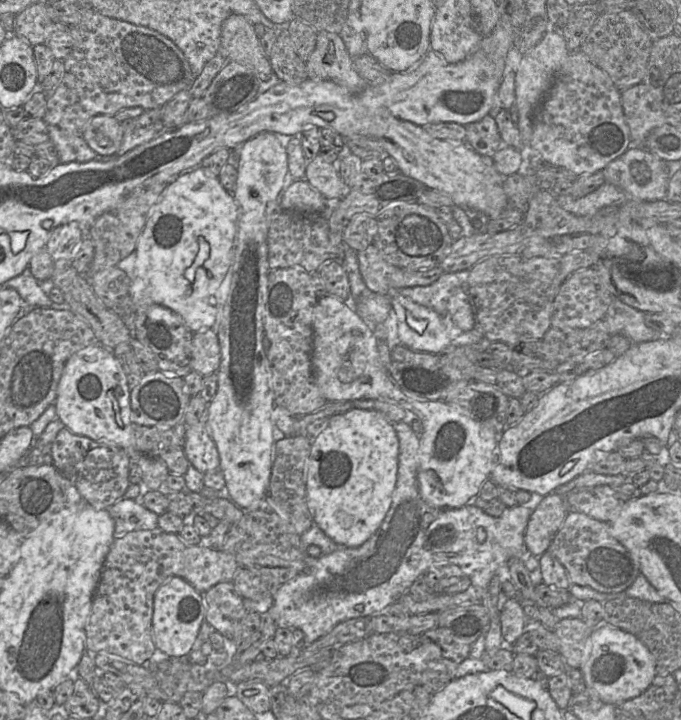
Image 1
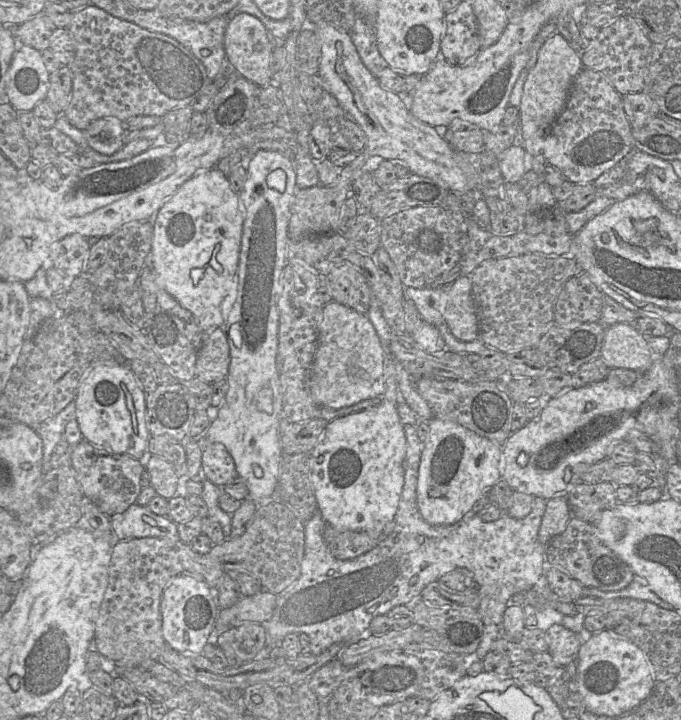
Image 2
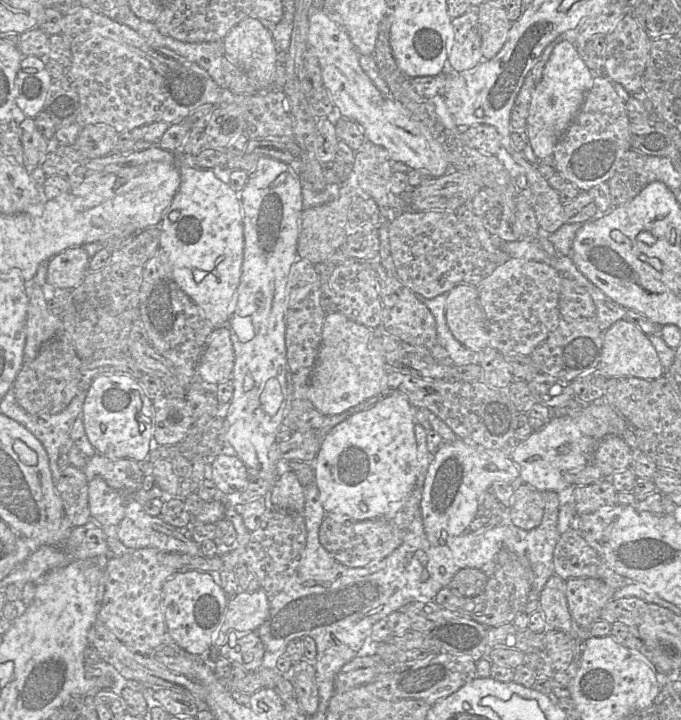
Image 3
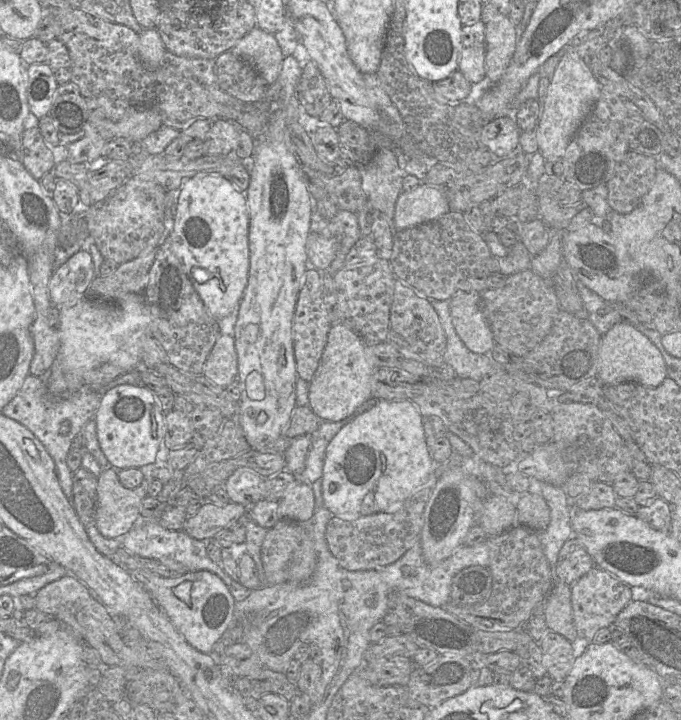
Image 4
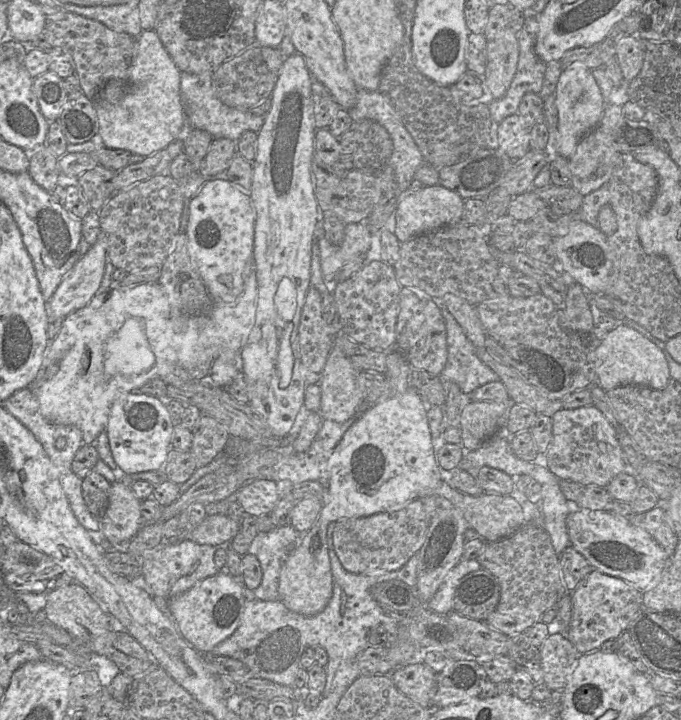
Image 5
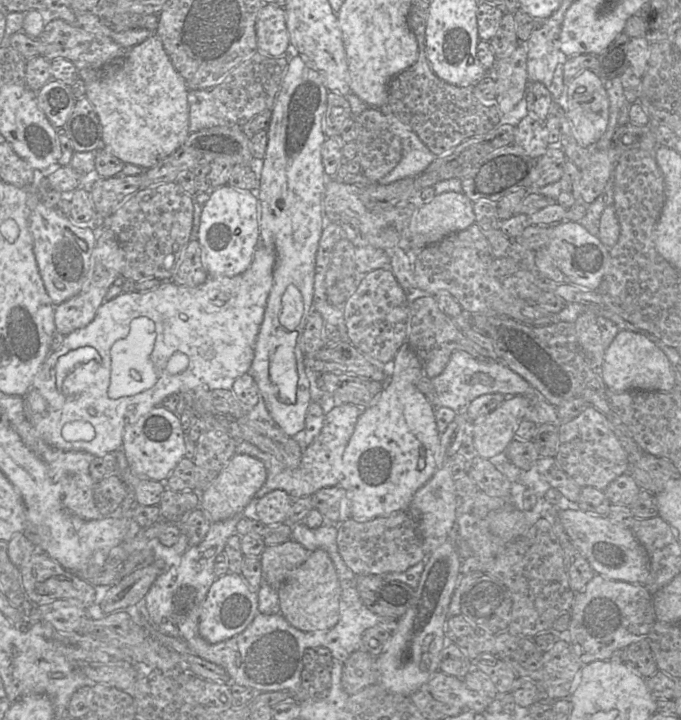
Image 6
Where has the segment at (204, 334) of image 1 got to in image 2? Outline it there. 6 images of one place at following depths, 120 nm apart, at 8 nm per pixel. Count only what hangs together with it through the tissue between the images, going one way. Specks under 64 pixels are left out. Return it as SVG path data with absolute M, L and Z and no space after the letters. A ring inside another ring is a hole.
M221 328L205 331L195 367L196 377L208 384L224 379L230 361L230 347L224 331Z

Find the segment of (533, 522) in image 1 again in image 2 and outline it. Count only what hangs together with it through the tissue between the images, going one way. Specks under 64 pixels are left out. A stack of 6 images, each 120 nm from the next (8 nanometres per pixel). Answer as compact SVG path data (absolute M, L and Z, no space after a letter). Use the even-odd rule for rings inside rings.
M556 497L547 500L540 524L538 539L546 546L555 536L561 534L572 517L567 498Z

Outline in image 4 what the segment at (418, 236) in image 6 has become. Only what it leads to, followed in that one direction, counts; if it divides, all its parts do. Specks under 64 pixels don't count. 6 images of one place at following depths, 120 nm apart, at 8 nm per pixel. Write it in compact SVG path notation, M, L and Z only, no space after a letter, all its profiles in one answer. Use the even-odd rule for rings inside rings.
M421 182L397 198L393 227L402 230L432 221L450 211L444 188Z

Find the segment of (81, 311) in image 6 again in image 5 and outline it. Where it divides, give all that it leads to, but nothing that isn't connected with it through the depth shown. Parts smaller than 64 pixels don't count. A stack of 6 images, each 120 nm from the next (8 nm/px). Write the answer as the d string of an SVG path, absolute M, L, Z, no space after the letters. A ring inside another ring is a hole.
M100 231L96 242L64 276L46 303L47 317L64 319L85 307L98 292L107 261L106 238Z

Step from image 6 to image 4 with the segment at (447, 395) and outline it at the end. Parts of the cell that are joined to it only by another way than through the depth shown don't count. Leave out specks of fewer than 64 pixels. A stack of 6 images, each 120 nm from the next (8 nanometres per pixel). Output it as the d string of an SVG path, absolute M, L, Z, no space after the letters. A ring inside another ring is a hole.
M424 298L437 312L446 336L444 363L449 364L460 378L470 378L480 382L492 369L492 359L488 354L470 351L458 336L452 323L449 300Z

